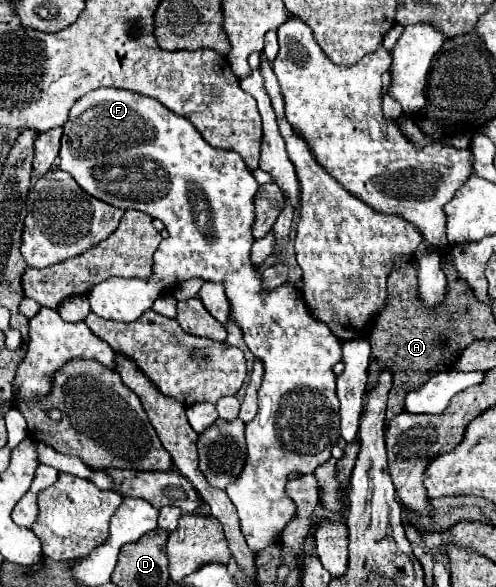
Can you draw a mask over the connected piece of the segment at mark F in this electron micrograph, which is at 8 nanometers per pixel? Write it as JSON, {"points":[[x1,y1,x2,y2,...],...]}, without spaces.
{"points":[[98,88,76,100,64,124,60,170,72,174,80,188,94,198,122,210,142,210,152,218,162,220,170,232,168,240,162,240,154,252,154,272,150,278,108,278,90,290,88,302,94,314,106,320,132,322,142,316,142,312,150,310,160,294,172,290,174,284,180,284,182,280,200,278,204,282,224,284,230,302,230,316,242,330,250,352,264,364,264,378,258,390,258,414,250,424,246,424,246,464,240,478,226,488,226,494,238,510,242,534,250,550,264,550,278,540,282,528,286,528,292,516,296,516,295,503,284,496,288,476,292,472,314,472,330,458,330,442,338,442,340,438,336,376,332,372,332,366,340,362,340,340,328,332,326,324,312,318,294,284,286,282,272,290,262,286,262,274,250,260,250,248,254,242,254,194,258,190,256,178,246,168,240,154,212,148,204,142,188,118,170,112,154,98,120,88]]}

